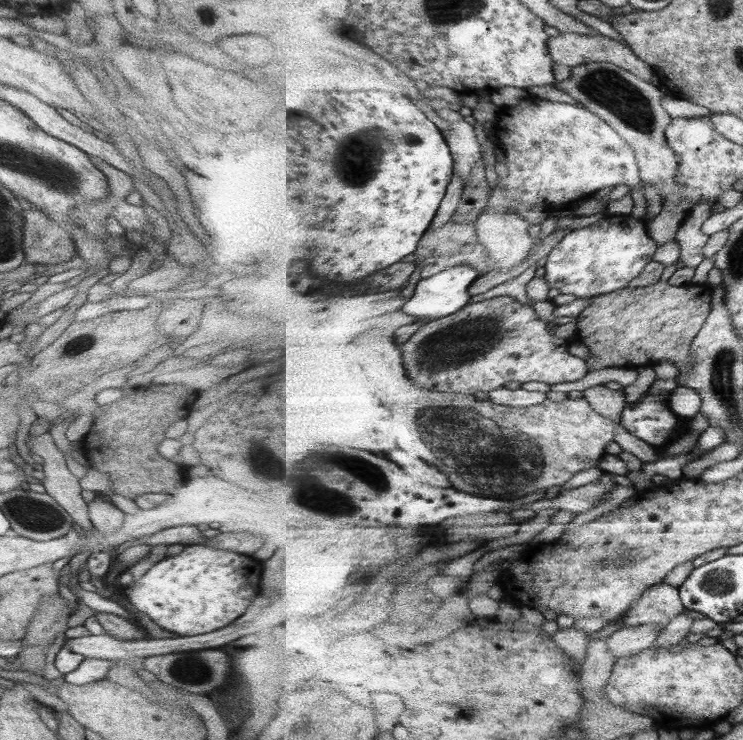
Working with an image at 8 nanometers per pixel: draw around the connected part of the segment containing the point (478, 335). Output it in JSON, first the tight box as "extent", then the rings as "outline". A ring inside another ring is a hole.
{"extent":[402,295,591,392],"outline":[[[507,295],[471,304],[448,318],[430,321],[411,340],[402,345],[408,376],[418,387],[438,392],[494,392],[510,382],[543,382],[547,385],[576,382],[591,371],[590,363],[572,352],[573,340],[558,338],[555,330],[540,318],[533,306],[526,306]]]}

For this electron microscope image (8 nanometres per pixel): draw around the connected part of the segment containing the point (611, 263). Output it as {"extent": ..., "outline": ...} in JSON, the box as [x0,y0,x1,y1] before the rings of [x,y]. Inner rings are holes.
{"extent":[545,214,660,299],"outline":[[[632,214],[607,216],[593,225],[573,230],[549,256],[545,277],[551,288],[582,299],[612,294],[628,288],[632,280],[642,276],[656,260],[660,247],[644,219]]]}

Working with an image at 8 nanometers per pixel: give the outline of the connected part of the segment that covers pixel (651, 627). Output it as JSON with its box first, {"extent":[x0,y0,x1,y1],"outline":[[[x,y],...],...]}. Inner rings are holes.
{"extent":[609,623,666,658],"outline":[[[656,623],[640,626],[624,626],[609,637],[611,649],[617,658],[637,655],[647,648],[657,646],[666,626]]]}

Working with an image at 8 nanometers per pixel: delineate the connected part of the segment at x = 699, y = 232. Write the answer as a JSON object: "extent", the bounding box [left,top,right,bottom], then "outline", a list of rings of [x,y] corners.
{"extent":[677,200,713,268],"outline":[[[707,200],[699,202],[677,234],[677,239],[681,242],[683,250],[681,265],[698,268],[706,260],[705,248],[709,245],[712,236],[706,234],[703,228],[713,215],[711,206],[712,202]]]}

